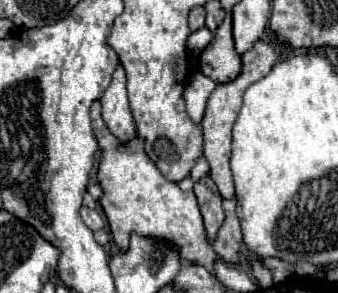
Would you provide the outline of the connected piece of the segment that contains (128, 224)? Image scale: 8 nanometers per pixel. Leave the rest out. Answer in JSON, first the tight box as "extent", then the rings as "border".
{"extent":[91,100,215,272],"border":[[[95,100],[91,106],[91,124],[93,124],[95,138],[99,142],[99,148],[103,152],[97,168],[97,180],[103,190],[99,204],[107,216],[109,230],[113,234],[115,244],[121,250],[127,250],[131,232],[137,232],[141,236],[165,238],[181,250],[183,260],[195,262],[199,266],[205,266],[209,272],[213,272],[215,252],[211,242],[205,236],[203,218],[201,218],[195,194],[185,192],[175,182],[163,178],[155,162],[147,158],[143,138],[135,136],[133,140],[127,140],[127,142],[117,140],[107,130],[107,124],[101,118],[99,100]]]}

